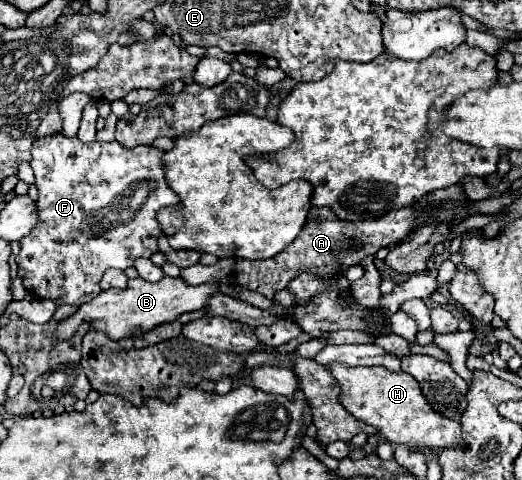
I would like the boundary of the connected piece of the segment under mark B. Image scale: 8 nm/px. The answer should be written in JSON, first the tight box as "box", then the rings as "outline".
{"box":[57,276,219,340],"outline":[[[163,276],[159,282],[147,282],[140,277],[129,279],[128,287],[125,290],[117,290],[117,288],[103,290],[93,300],[81,304],[73,316],[61,320],[57,326],[57,338],[61,338],[61,340],[73,338],[77,328],[83,324],[83,320],[89,320],[91,328],[107,334],[111,340],[129,338],[135,332],[145,334],[159,324],[177,320],[185,312],[201,310],[207,304],[209,296],[213,292],[217,292],[217,286],[219,286],[217,282],[191,286],[191,284],[185,284],[181,278],[171,278],[171,276]]]}

